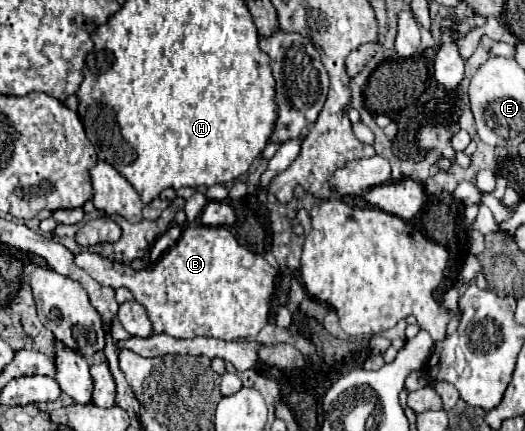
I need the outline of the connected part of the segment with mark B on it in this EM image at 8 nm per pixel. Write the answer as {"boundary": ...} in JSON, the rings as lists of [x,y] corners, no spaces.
{"boundary":[[[223,226],[185,228],[175,248],[165,252],[157,264],[143,270],[131,270],[127,264],[91,252],[77,254],[75,264],[103,286],[125,286],[131,290],[135,300],[147,308],[157,334],[173,338],[211,336],[227,342],[255,338],[267,324],[277,274],[261,254],[241,246]]]}

